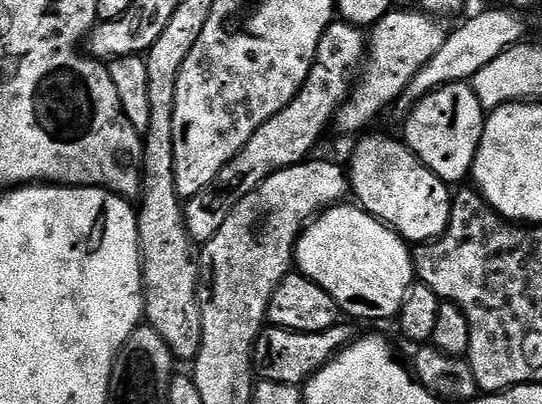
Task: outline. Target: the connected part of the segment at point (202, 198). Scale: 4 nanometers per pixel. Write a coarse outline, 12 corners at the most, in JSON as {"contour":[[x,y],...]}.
{"contour":[[335,20],[308,80],[185,203],[195,243],[277,170],[307,161],[368,53]]}

